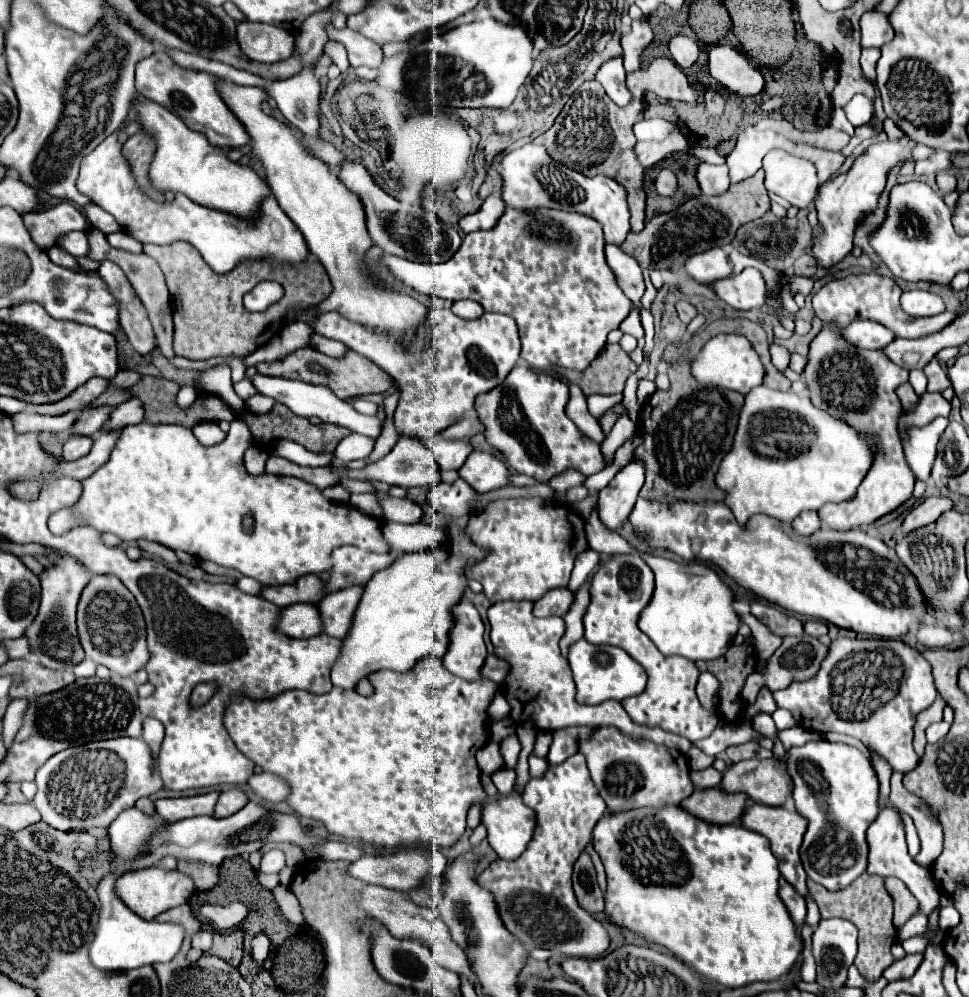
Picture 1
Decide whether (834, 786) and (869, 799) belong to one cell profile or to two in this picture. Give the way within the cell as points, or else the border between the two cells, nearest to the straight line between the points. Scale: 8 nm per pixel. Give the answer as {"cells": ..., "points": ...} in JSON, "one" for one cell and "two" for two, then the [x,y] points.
{"cells":"one","points":[[851,799]]}

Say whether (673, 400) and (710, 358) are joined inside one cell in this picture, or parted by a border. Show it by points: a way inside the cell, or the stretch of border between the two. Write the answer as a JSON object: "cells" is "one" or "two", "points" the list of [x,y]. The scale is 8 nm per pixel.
{"cells":"two","points":[[689,361],[693,376],[701,384],[731,389],[735,392],[740,392],[746,395]]}

